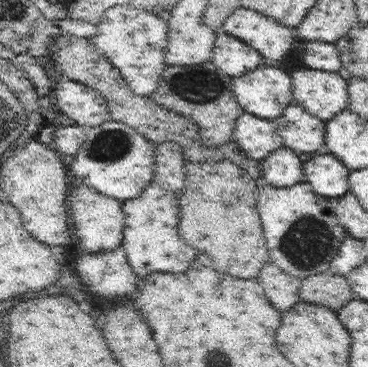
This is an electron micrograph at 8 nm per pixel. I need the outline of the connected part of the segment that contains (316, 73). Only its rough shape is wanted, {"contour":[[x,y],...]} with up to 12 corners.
{"contour":[[295,35],[291,57],[291,75],[293,98],[325,123],[348,107],[339,72],[306,66],[305,40]]}

